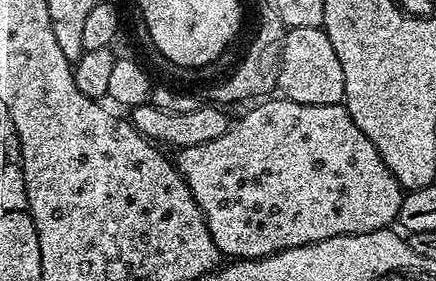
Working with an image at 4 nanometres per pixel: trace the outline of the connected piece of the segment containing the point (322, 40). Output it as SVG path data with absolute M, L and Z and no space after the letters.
M293 27L288 30L279 62L278 90L281 92L282 98L292 99L301 105L321 105L324 107L344 102L345 69L341 67L341 61L337 57L337 49L333 49L333 41L329 41L327 32L322 27L314 27L313 29Z

